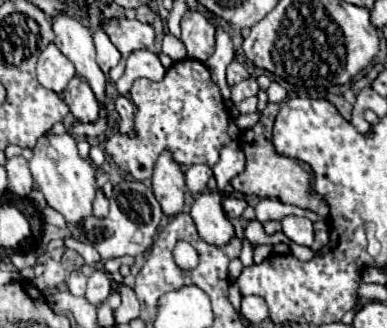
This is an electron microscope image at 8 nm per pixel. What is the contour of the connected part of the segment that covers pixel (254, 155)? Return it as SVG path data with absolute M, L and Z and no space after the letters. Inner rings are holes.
M267 108L267 124L261 120L253 128L241 132L239 142L243 146L245 156L247 156L247 162L245 162L243 174L235 176L231 180L231 186L233 186L233 190L243 192L243 194L255 194L259 198L277 198L283 204L305 208L305 210L311 210L311 212L315 212L319 216L327 216L329 210L327 210L325 202L321 202L321 198L317 198L317 194L313 194L309 172L297 160L279 156L269 146L269 128L273 126L273 118L275 118L273 114L277 114L277 110L279 108Z

